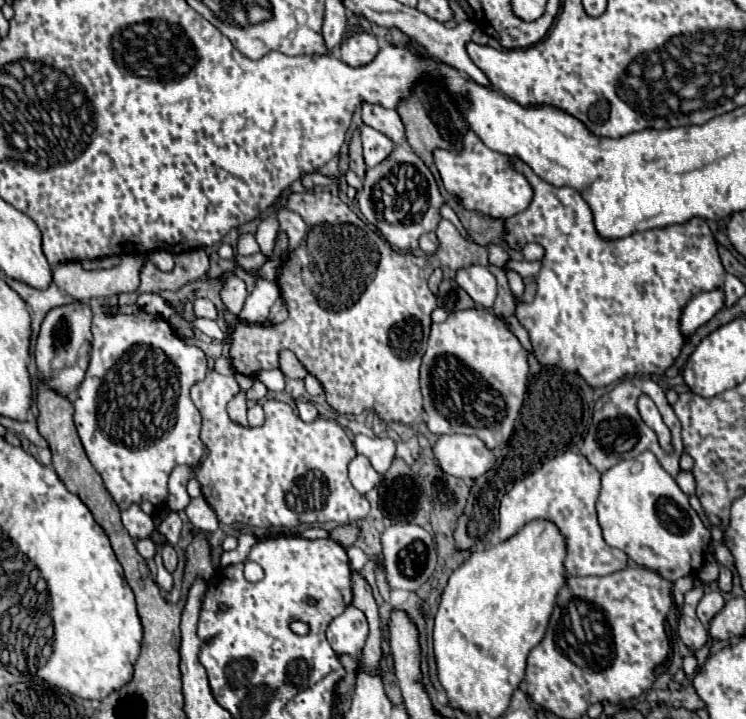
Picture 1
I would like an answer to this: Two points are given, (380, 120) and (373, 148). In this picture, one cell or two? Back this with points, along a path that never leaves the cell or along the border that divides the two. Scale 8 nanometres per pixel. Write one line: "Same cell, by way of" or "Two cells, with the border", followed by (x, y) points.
Two cells, with the border (364, 124), (372, 127), (372, 129), (376, 129), (376, 131), (380, 131), (380, 133), (384, 133), (395, 144)

